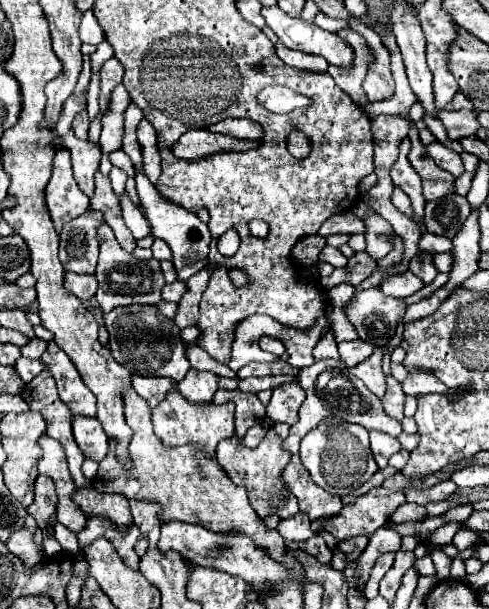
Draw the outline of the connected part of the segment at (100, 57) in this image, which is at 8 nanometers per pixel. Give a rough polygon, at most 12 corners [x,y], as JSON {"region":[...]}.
{"region":[[107,40],[97,46],[91,54],[93,72],[97,72],[101,62],[113,56],[113,48]]}

